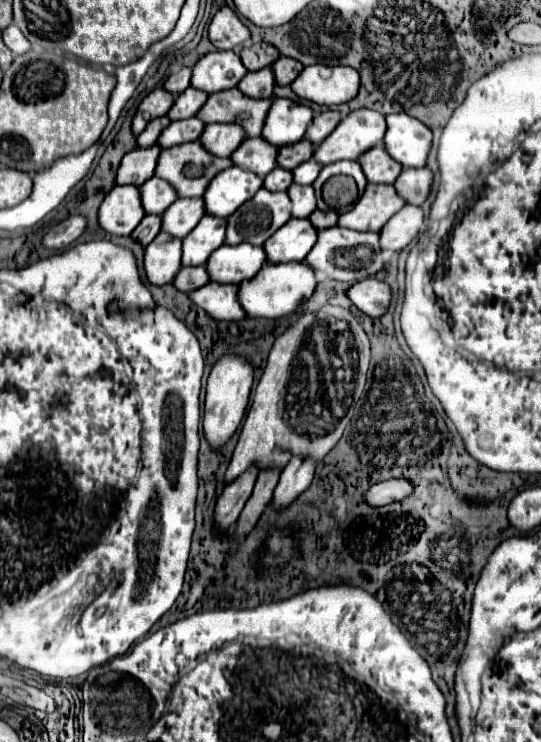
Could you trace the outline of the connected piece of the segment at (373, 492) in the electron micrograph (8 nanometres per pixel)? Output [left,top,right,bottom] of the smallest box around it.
[363,481,411,507]

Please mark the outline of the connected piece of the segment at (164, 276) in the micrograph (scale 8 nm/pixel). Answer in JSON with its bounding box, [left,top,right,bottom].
[143,233,181,283]

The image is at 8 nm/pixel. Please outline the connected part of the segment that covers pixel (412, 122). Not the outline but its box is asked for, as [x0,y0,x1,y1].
[385,115,431,167]

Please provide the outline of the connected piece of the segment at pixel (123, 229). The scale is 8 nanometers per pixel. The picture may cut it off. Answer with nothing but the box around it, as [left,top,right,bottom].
[99,187,143,235]

